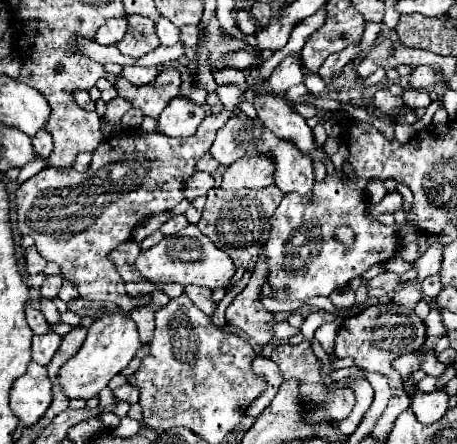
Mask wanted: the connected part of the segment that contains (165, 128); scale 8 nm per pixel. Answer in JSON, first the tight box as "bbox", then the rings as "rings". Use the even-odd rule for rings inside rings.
{"bbox":[157,96,205,138],"rings":[[[177,96],[167,104],[157,122],[159,122],[159,132],[175,138],[189,138],[197,132],[203,118],[205,118],[203,106],[195,104],[189,98]]]}

